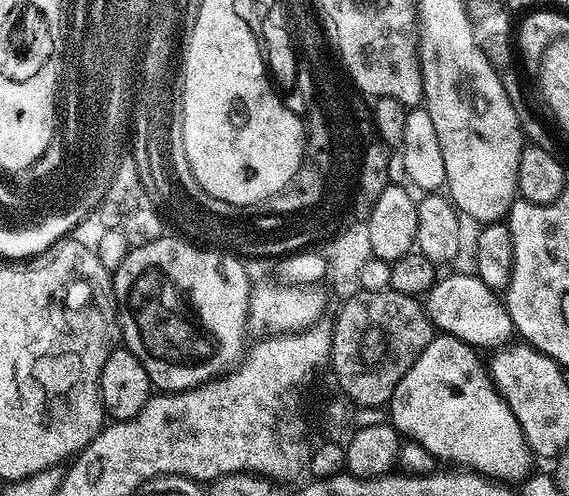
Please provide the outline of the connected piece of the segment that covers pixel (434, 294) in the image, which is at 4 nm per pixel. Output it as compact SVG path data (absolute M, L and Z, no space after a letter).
M468 273L441 276L428 290L422 304L428 312L428 318L440 333L448 333L452 337L462 339L477 350L490 351L495 347L503 346L511 338L508 336L513 336L512 320L501 294L495 289L486 287L486 283L482 283L480 277Z

